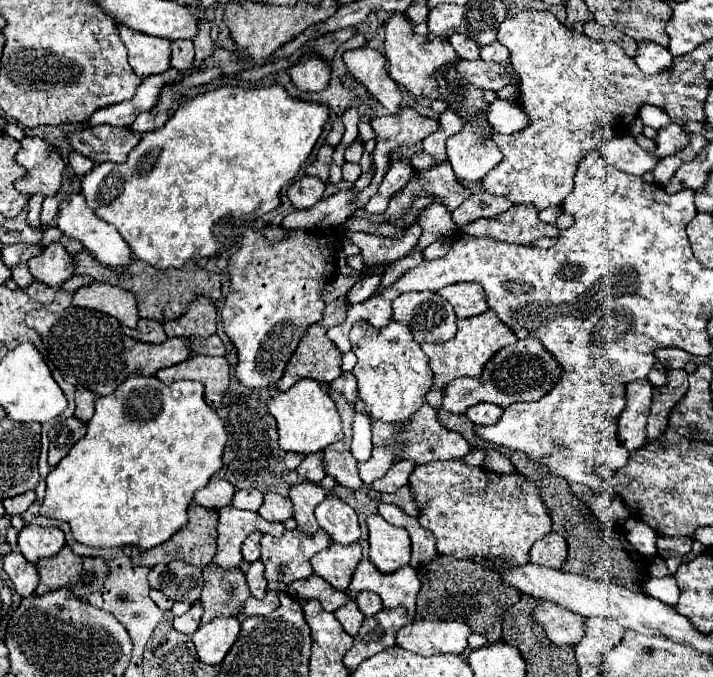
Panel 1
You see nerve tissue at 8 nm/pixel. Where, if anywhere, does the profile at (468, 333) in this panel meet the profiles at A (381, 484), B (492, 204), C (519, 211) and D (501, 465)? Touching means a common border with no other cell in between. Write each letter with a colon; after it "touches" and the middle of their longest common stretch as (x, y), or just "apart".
A: apart
B: apart
C: apart
D: apart

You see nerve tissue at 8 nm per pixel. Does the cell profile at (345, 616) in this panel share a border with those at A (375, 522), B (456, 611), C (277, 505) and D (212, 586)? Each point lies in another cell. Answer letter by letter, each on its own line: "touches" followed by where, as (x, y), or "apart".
A: apart
B: apart
C: apart
D: apart

